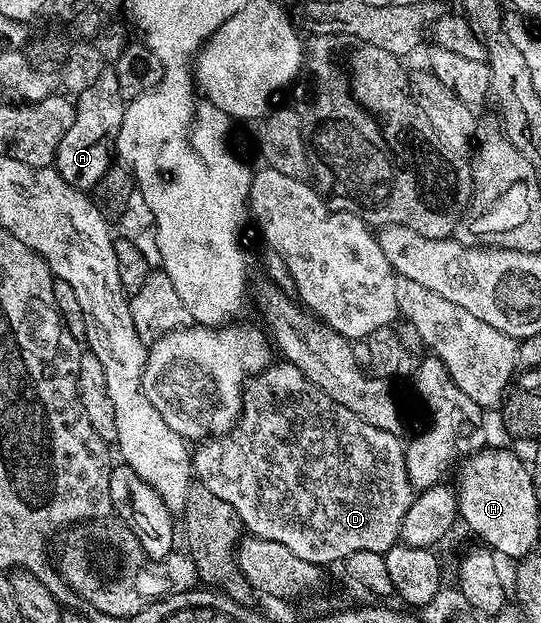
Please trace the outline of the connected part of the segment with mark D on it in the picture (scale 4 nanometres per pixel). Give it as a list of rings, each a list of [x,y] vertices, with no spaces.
[[[272,363],[260,373],[255,373],[247,380],[242,390],[242,412],[238,415],[229,431],[221,435],[215,435],[205,443],[199,444],[192,453],[192,473],[195,478],[217,495],[224,499],[224,503],[232,503],[236,515],[240,515],[242,524],[247,534],[260,539],[272,539],[276,543],[284,543],[292,555],[304,559],[308,563],[319,567],[327,567],[333,561],[345,562],[348,555],[356,551],[376,551],[385,555],[392,546],[399,544],[401,524],[404,523],[408,509],[416,496],[416,490],[410,484],[408,471],[406,470],[406,453],[399,434],[389,433],[366,423],[359,415],[348,411],[335,400],[330,399],[322,390],[318,390],[301,374],[296,366],[287,363]]]

